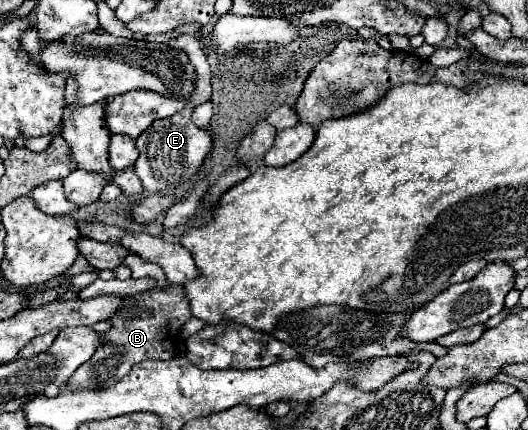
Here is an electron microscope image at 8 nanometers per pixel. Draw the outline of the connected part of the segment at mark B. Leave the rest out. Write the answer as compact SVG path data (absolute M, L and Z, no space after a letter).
M168 285L168 287L152 287L150 291L124 297L122 307L108 319L112 327L108 331L102 331L104 343L94 351L94 355L72 375L70 383L72 387L108 387L122 379L136 363L142 363L144 359L172 359L176 337L180 327L192 317L188 311L188 299L184 297L184 291L180 285Z

